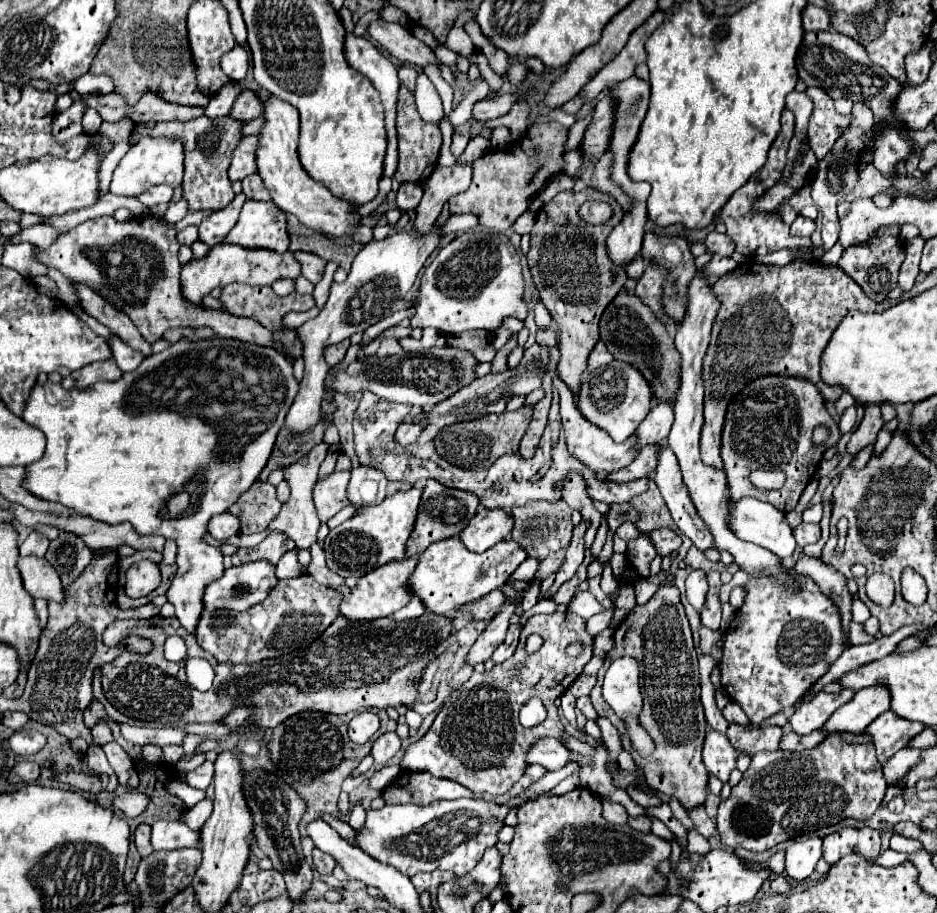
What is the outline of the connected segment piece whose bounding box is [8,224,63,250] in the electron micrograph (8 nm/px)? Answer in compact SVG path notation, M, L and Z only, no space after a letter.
M37 224L37 226L33 226L33 228L22 229L21 232L10 237L8 241L11 244L18 244L21 243L22 240L25 240L25 242L31 242L31 244L39 246L41 250L47 250L49 244L53 244L53 242L57 240L57 236L61 236L61 234L63 234L63 232L57 230L57 228L51 226L51 224Z

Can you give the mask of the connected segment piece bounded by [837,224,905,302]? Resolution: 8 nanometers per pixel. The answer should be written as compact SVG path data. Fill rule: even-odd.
M897 224L879 228L865 242L843 250L843 256L841 256L839 264L837 264L875 302L881 302L887 296L887 292L891 292L897 286L897 272L899 272L899 266L905 260L905 252L903 252L903 246L901 246L899 230L901 230L901 226L897 226ZM885 272L887 272L887 276L885 276Z

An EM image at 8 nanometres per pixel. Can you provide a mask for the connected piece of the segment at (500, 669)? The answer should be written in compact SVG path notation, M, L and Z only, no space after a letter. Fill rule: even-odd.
M555 612L549 616L531 616L521 632L521 640L515 654L503 664L497 664L483 674L473 672L473 676L463 686L451 692L449 700L439 710L427 734L413 744L411 754L403 754L401 770L425 770L433 776L449 778L463 784L473 794L499 796L509 792L509 788L523 776L527 768L525 758L535 740L543 736L553 736L561 742L565 728L559 720L555 700L583 672L583 666L591 660L591 656L593 638L585 630L585 620L577 614ZM533 632L543 638L543 646L533 656L527 656L525 640ZM575 642L583 646L579 658L571 658L565 652L567 646ZM535 696L543 700L547 708L547 718L533 728L525 728L519 724L519 710L527 700Z

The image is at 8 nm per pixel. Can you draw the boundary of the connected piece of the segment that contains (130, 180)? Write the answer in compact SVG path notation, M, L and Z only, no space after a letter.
M165 136L141 138L135 146L131 146L131 150L123 156L119 166L115 168L113 194L139 196L141 192L145 192L149 186L155 186L155 184L169 184L177 188L183 178L183 158L185 158L185 148L179 138L165 138Z

